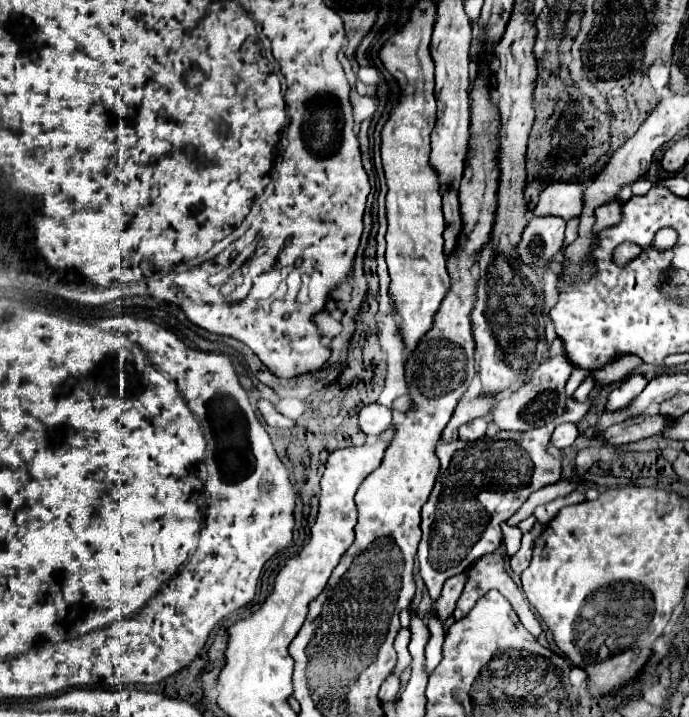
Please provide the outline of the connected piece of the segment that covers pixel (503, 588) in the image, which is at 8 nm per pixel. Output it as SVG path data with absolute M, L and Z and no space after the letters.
M502 544L496 552L486 554L486 556L482 556L480 560L476 560L476 562L472 564L472 568L470 568L470 572L468 572L468 582L466 582L464 592L462 592L462 596L460 596L458 604L456 604L456 610L454 610L454 618L456 618L456 620L458 620L458 618L464 618L464 616L472 610L472 606L476 604L476 600L482 598L488 590L498 590L498 592L502 592L502 596L514 606L516 614L520 616L520 622L524 624L524 628L526 628L532 636L538 636L538 634L542 632L542 626L540 626L538 618L534 616L534 612L530 610L528 600L526 600L524 594L518 590L518 586L512 582L512 578L508 576L506 568L504 568L504 544Z

